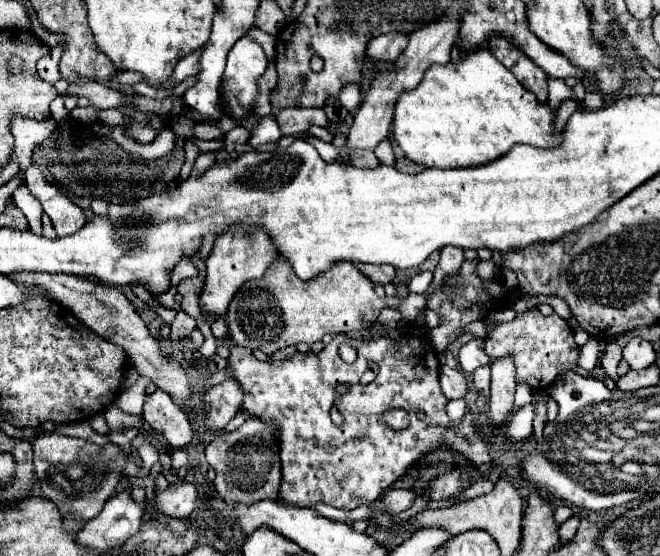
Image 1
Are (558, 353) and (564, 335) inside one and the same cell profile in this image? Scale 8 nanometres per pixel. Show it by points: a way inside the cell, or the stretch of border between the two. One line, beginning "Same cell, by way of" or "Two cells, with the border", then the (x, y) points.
Same cell, by way of (559, 341)

